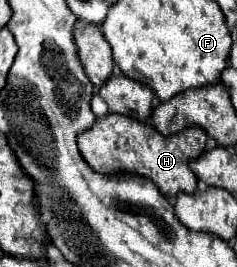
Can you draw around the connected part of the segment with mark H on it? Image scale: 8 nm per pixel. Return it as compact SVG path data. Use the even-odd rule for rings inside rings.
M109 113L105 117L99 117L95 125L83 133L79 133L79 149L85 157L85 161L101 171L101 173L113 173L113 171L129 171L143 175L151 179L161 193L173 197L179 191L195 191L197 189L197 177L189 169L189 161L199 157L205 149L205 131L197 125L183 129L175 135L161 135L155 127L145 125L141 121L135 121L133 117Z

